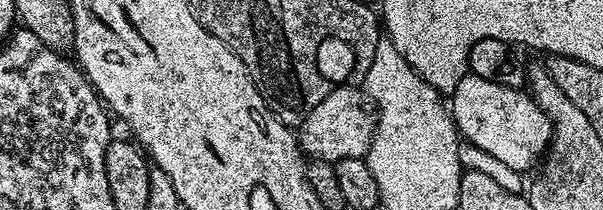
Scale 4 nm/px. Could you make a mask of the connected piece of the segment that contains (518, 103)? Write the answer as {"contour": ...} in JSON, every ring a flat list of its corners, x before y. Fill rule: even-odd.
{"contour":[[468,74,450,92,449,111,464,141,524,174,530,173,530,168,534,169,542,161,551,143,549,118,523,88,510,88,508,84]]}

